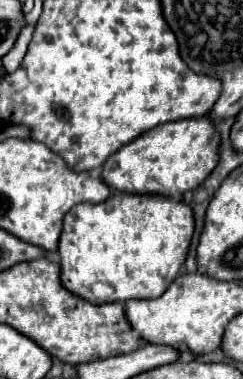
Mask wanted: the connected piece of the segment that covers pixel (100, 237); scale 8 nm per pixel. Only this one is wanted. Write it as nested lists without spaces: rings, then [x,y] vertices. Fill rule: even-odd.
[[[114,192],[100,204],[78,204],[64,216],[64,230],[58,244],[62,286],[74,296],[80,296],[92,304],[126,302],[132,298],[158,298],[184,266],[192,232],[194,218],[190,206],[184,202],[174,202],[166,196],[134,196]],[[94,286],[108,286],[110,292],[106,296],[96,296]]]

